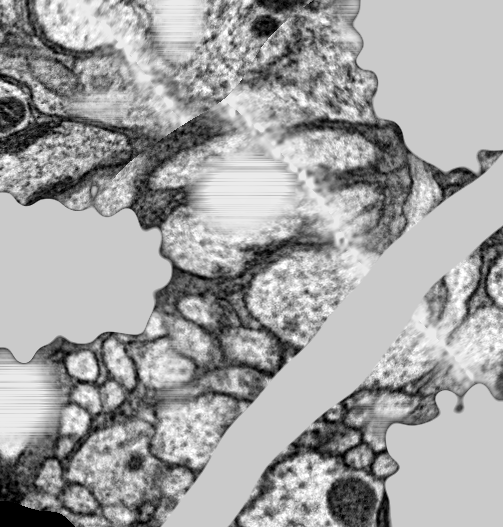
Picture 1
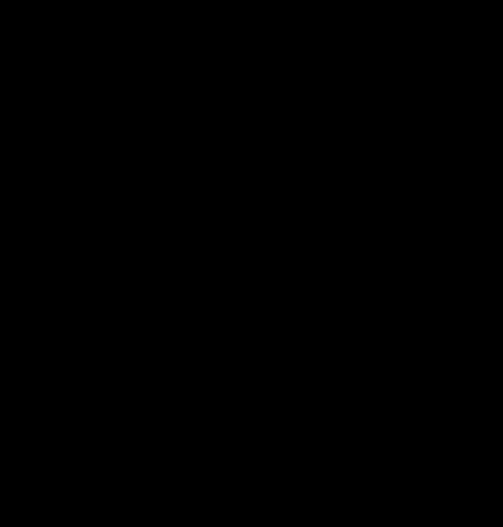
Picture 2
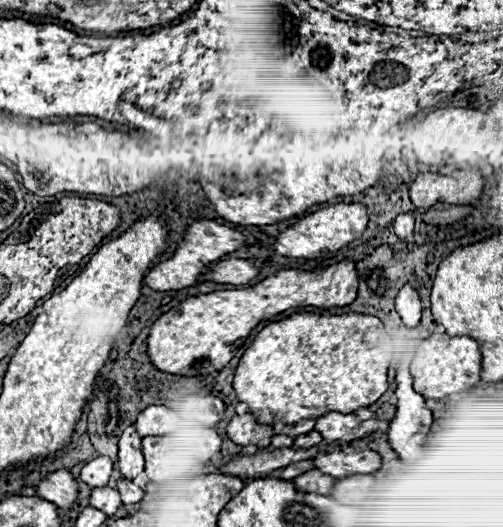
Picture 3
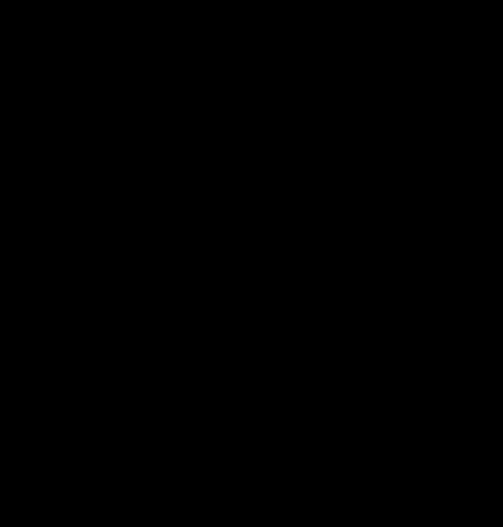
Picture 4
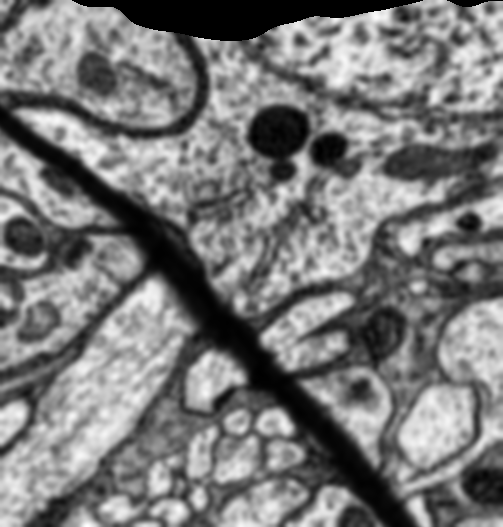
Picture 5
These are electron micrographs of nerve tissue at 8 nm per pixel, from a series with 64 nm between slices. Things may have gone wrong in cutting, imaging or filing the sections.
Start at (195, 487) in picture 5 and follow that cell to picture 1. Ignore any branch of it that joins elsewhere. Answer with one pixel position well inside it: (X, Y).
(113, 393)

